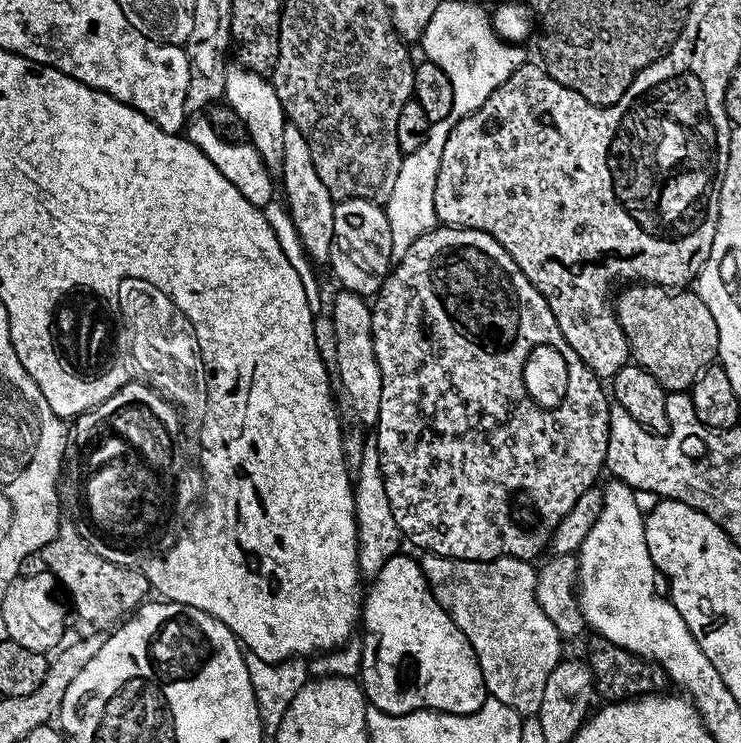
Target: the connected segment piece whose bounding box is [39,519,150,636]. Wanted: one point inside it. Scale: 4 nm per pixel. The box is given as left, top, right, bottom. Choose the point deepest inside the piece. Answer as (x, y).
(104, 593)

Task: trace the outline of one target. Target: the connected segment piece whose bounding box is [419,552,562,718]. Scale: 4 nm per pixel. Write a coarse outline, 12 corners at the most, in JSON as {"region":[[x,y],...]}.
{"region":[[517,556],[419,561],[487,695],[537,715],[562,638]]}

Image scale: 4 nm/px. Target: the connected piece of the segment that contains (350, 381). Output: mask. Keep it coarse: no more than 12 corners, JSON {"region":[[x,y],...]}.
{"region":[[337,291],[330,315],[335,379],[351,411],[375,425],[382,370],[372,310],[357,292]]}

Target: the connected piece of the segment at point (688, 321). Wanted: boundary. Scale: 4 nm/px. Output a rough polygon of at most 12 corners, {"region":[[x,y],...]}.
{"region":[[632,282],[614,307],[631,359],[688,392],[719,357],[692,290]]}

